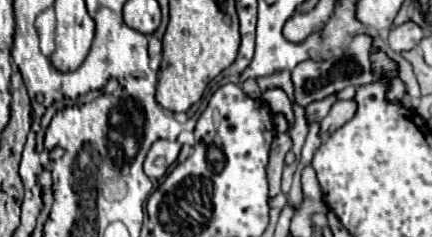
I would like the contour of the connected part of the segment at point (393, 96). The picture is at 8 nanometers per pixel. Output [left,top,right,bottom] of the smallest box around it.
[387,78,405,102]

